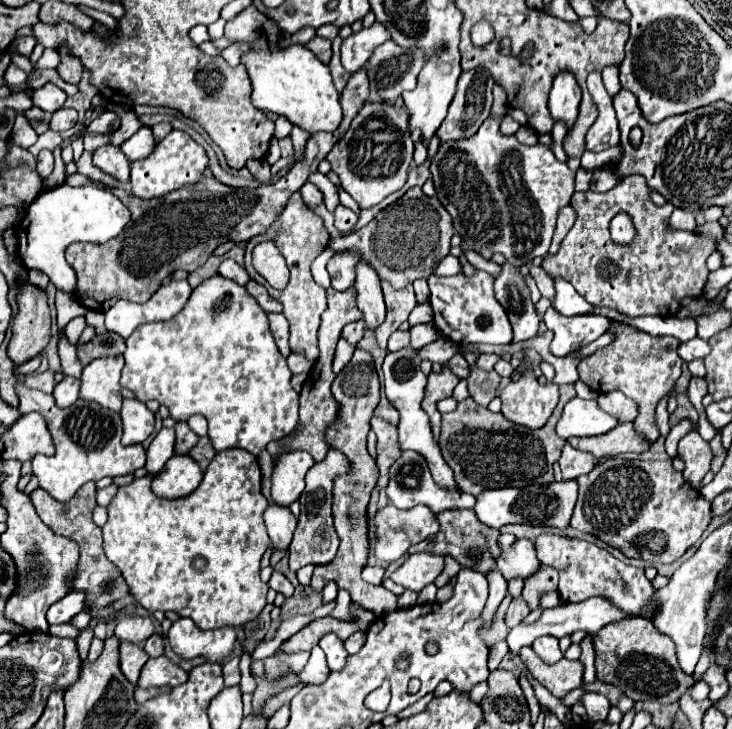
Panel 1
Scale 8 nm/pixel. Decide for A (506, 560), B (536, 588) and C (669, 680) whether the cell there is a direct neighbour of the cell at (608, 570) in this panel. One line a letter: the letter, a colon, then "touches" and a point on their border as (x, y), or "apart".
A: touches (537, 554)
B: touches (557, 571)
C: touches (640, 614)

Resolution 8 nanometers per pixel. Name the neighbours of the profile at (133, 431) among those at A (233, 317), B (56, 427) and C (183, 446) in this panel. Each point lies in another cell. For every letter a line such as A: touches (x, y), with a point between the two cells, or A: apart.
A: touches (139, 400)
B: touches (122, 433)
C: apart

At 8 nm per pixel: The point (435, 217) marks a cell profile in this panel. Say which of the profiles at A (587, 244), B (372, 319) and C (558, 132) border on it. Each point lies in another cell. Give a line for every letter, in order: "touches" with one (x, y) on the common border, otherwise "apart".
A: apart
B: touches (372, 268)
C: apart

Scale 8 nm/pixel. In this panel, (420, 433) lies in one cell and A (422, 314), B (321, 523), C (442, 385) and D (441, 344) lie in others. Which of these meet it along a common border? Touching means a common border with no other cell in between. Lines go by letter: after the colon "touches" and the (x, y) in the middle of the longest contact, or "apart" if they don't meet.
A: touches (421, 323)
B: apart
C: touches (426, 413)
D: touches (423, 346)

